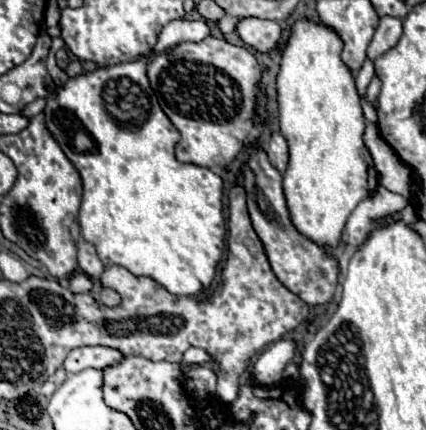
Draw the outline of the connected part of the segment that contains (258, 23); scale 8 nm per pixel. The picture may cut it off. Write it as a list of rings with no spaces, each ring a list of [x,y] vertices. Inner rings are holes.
[[[245,17],[245,19],[237,21],[237,33],[253,49],[271,51],[281,37],[281,27],[279,27],[279,23],[269,21],[269,19]]]

